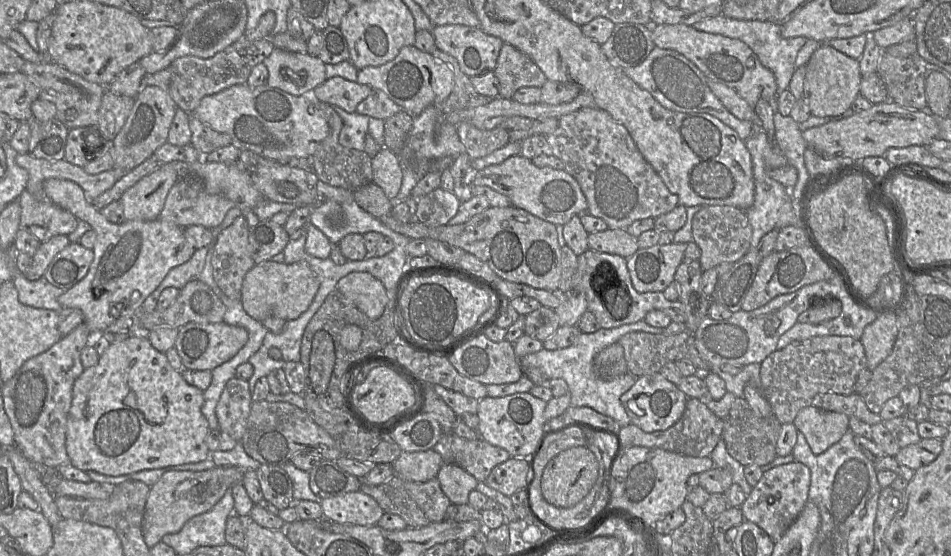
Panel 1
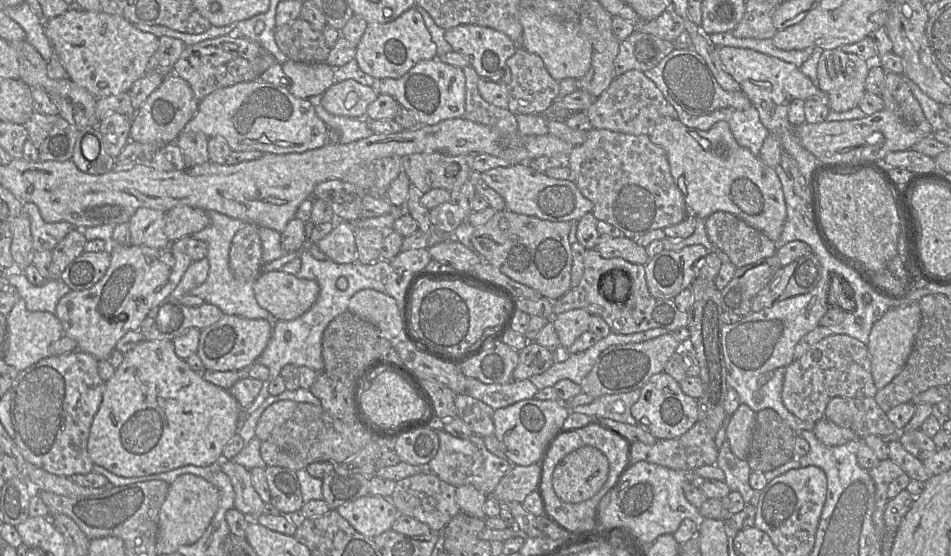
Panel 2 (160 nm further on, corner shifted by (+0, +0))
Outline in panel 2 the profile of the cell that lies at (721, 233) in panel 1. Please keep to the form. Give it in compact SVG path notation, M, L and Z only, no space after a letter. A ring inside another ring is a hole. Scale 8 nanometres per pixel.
M716 211L705 219L709 240L729 256L736 268L776 254L777 244L737 216Z

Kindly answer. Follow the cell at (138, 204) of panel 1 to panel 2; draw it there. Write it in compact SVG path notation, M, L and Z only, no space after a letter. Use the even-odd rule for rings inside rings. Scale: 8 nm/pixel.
M141 207L131 217L128 227L133 245L151 248L165 248L171 245L166 237L164 226L166 212Z

